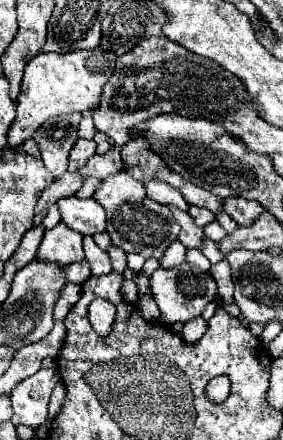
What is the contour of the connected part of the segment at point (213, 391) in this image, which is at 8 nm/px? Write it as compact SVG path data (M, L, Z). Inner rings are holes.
M226 375L210 380L206 386L206 395L214 402L224 402L230 394L231 382Z

